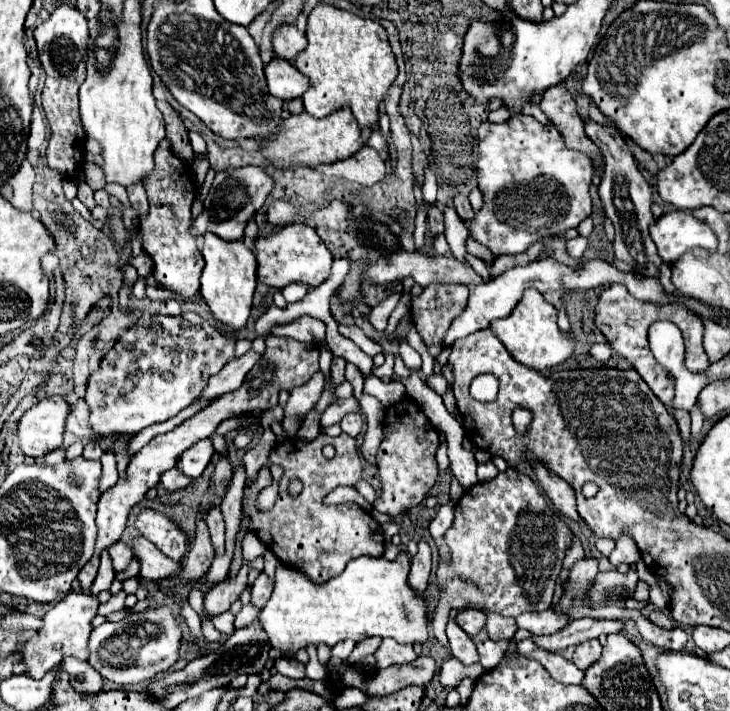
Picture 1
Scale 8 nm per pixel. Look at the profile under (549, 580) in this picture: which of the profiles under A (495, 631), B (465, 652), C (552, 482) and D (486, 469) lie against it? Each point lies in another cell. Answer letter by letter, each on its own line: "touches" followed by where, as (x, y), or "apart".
A: touches (501, 615)
B: touches (445, 631)
C: touches (543, 493)
D: touches (488, 480)

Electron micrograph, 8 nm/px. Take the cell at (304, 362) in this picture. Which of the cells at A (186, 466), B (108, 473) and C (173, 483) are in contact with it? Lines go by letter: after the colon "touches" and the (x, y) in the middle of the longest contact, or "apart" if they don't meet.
A: touches (189, 447)
B: touches (110, 487)
C: touches (165, 472)

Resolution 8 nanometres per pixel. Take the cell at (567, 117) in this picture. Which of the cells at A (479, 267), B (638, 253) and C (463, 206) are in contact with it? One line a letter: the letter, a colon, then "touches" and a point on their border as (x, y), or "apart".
A: apart
B: touches (591, 139)
C: apart

